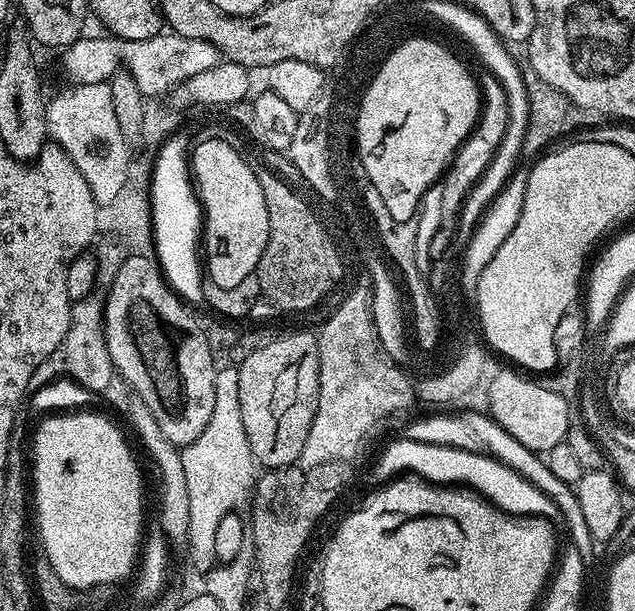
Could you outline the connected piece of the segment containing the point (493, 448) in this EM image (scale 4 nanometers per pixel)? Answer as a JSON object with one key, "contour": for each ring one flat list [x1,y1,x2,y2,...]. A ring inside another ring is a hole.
{"contour":[[462,410,459,414,430,414,427,418,412,419,400,430,400,434,408,440,416,440,418,444,440,444,444,448,464,448,464,452,481,452,512,468,517,474,524,476,528,484,540,488,540,492,544,492,544,496,548,496,548,500,552,500,552,504,560,508,564,530,570,533,569,541,577,548,582,558,593,559,596,543,592,532,588,532,588,524,584,521,575,487,564,484,564,480,557,478,548,468,543,455,532,452,532,448,524,448,524,444,520,444,516,436,504,432,504,428,500,428,498,421,490,417,489,413]]}

